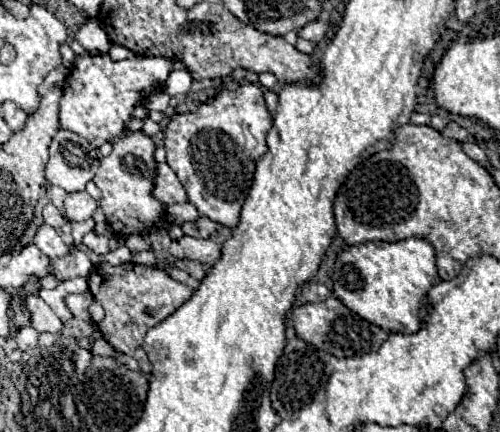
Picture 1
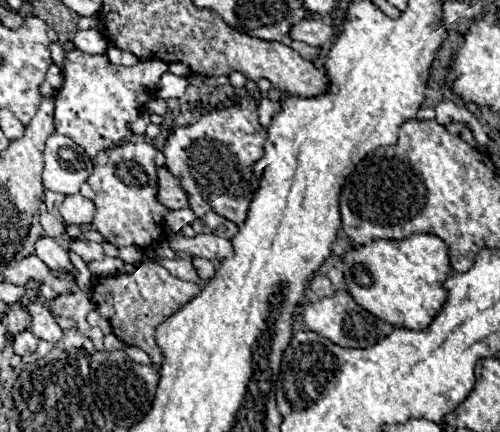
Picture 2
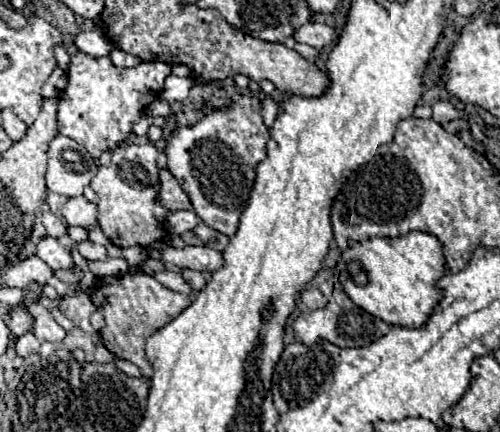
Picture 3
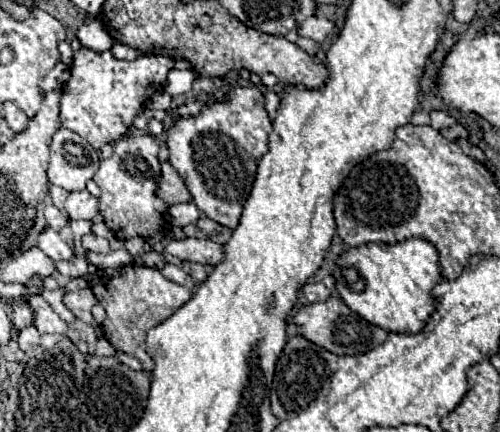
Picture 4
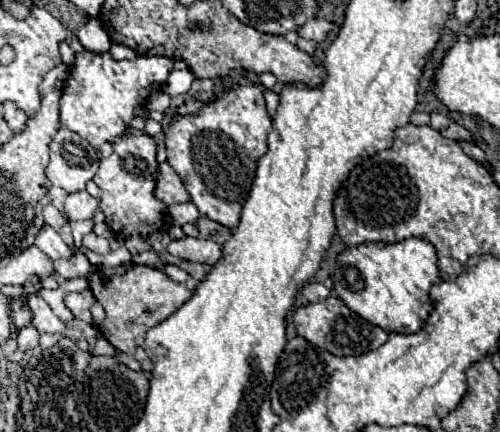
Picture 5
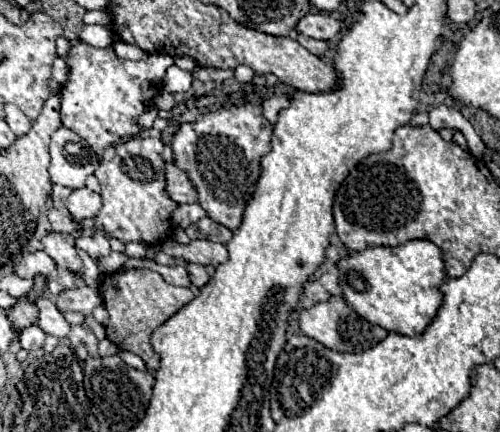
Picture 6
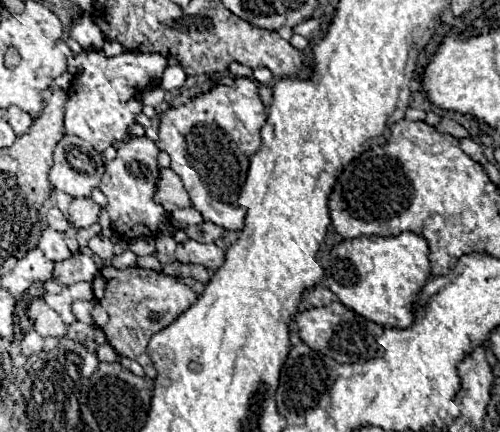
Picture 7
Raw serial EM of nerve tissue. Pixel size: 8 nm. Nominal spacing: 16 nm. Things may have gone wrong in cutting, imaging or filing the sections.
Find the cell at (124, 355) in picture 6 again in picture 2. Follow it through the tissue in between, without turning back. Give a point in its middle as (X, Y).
(136, 355)

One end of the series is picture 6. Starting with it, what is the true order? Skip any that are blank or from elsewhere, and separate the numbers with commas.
6, 2, 3, 4, 5, 1, 7

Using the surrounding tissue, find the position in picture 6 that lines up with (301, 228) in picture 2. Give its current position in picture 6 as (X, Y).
(295, 233)

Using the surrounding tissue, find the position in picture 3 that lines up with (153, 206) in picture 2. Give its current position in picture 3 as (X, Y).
(156, 208)

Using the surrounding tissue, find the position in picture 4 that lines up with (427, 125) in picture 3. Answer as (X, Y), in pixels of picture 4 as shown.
(424, 132)

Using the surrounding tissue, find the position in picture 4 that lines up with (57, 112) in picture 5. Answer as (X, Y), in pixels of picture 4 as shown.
(57, 112)

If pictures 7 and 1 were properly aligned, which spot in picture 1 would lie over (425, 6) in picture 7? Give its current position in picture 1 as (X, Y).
(430, 11)

